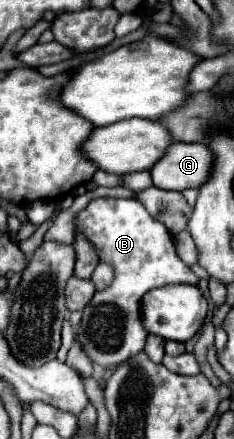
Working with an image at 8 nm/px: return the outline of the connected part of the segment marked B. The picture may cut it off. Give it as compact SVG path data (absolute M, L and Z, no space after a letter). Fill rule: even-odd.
M98 197L92 199L74 219L76 233L82 233L96 247L102 263L112 265L114 281L108 289L96 291L84 309L78 327L78 341L90 359L102 367L116 367L130 355L144 349L148 331L142 325L140 301L142 295L158 285L190 283L196 285L198 277L188 265L182 263L174 249L172 235L158 223L138 199Z

